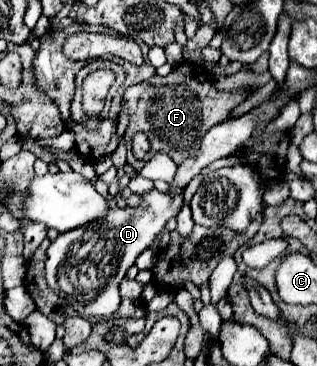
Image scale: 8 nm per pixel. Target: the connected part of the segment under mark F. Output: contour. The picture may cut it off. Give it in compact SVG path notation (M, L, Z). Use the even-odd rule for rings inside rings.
M183 62L181 66L175 66L173 72L165 78L153 76L141 84L129 86L123 94L123 106L129 114L129 124L125 130L125 146L127 146L127 164L135 170L143 168L143 160L137 160L131 152L131 138L135 132L145 132L151 148L155 152L165 152L171 156L175 164L181 164L187 156L187 150L199 148L201 138L205 132L229 118L229 112L241 104L247 98L243 90L231 90L231 92L219 92L215 90L215 84L209 74L195 76L193 64Z

